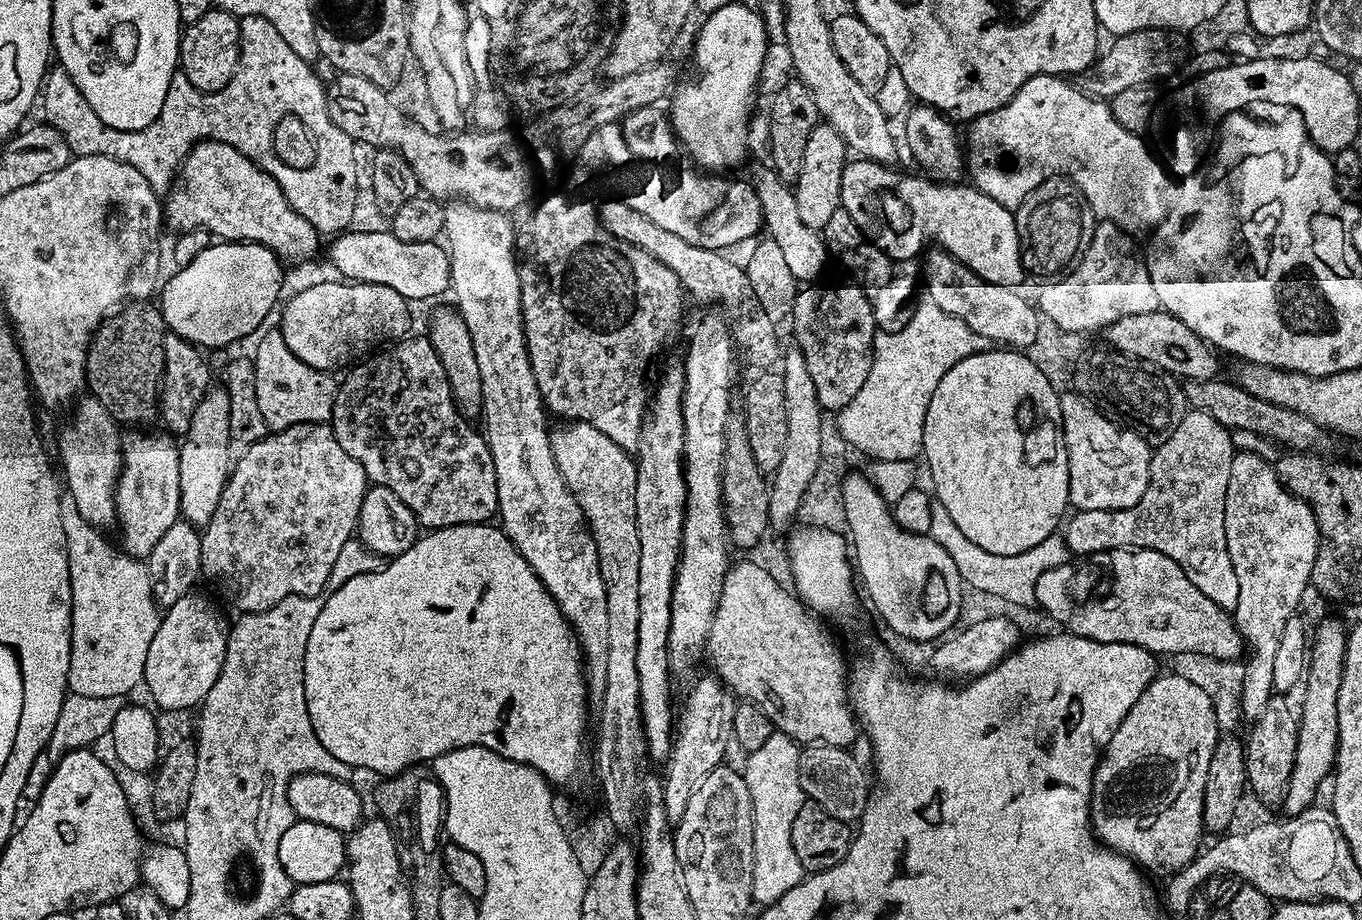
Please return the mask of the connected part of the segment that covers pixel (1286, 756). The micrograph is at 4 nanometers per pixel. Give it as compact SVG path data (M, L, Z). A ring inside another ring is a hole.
M1280 694L1272 695L1262 714L1251 725L1252 733L1246 736L1244 761L1248 775L1248 788L1264 804L1279 805L1288 790L1288 779L1294 770L1294 758L1298 750L1300 721L1294 708Z

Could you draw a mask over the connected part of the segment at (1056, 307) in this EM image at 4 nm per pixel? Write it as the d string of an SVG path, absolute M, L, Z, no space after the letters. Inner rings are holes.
M1149 270L1145 272L1075 272L1065 273L1058 282L1044 285L1036 297L1040 314L1055 327L1088 334L1101 331L1119 318L1146 314L1161 309Z

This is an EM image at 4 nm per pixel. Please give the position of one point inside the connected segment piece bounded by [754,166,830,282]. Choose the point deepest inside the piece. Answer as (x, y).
(806, 254)

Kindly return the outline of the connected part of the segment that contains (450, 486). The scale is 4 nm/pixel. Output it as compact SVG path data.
M409 334L395 341L391 346L385 347L383 350L377 351L375 354L353 363L347 369L346 375L348 377L342 382L339 381L336 389L330 425L334 438L338 440L339 445L346 450L347 454L350 454L351 458L354 458L362 466L367 479L373 485L389 487L397 495L397 498L409 507L410 511L416 516L419 527L424 530L449 528L450 526L458 526L459 524L482 524L491 521L497 515L498 482L494 478L494 462L490 458L488 444L477 429L475 432L471 428L473 425L465 419L464 415L457 408L456 402L453 400L452 388L448 384L446 372L443 370L443 364L439 360L439 356L435 352L434 346L431 344L427 335L415 336L415 334Z

